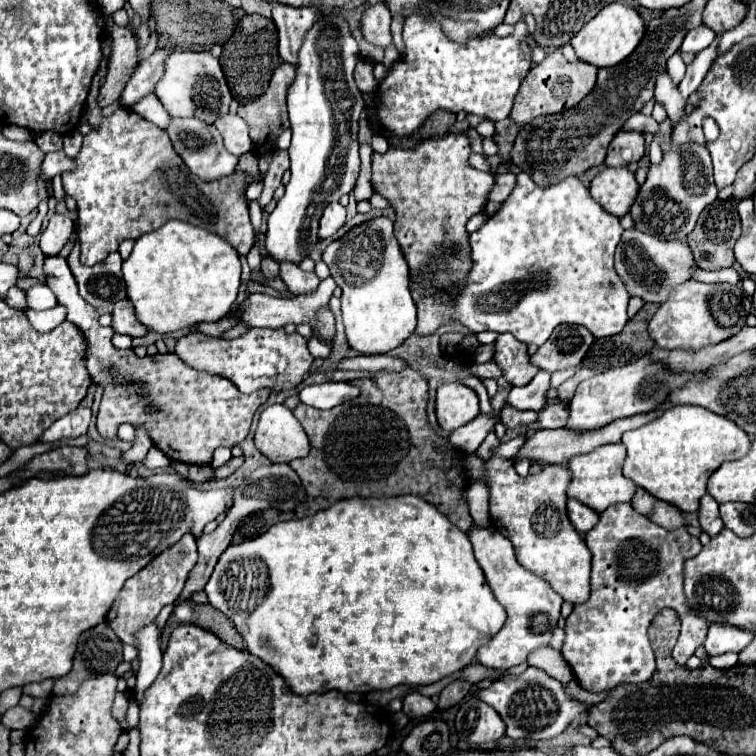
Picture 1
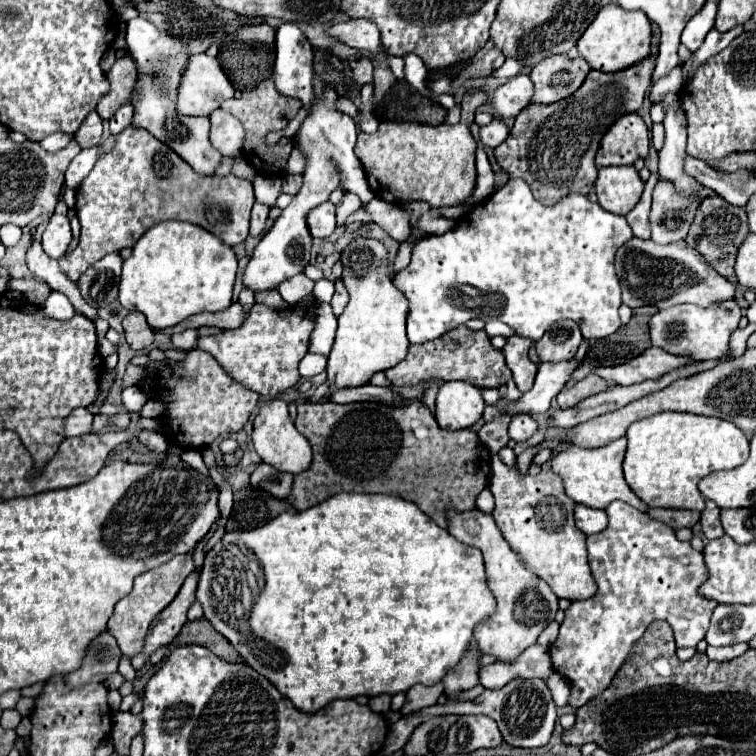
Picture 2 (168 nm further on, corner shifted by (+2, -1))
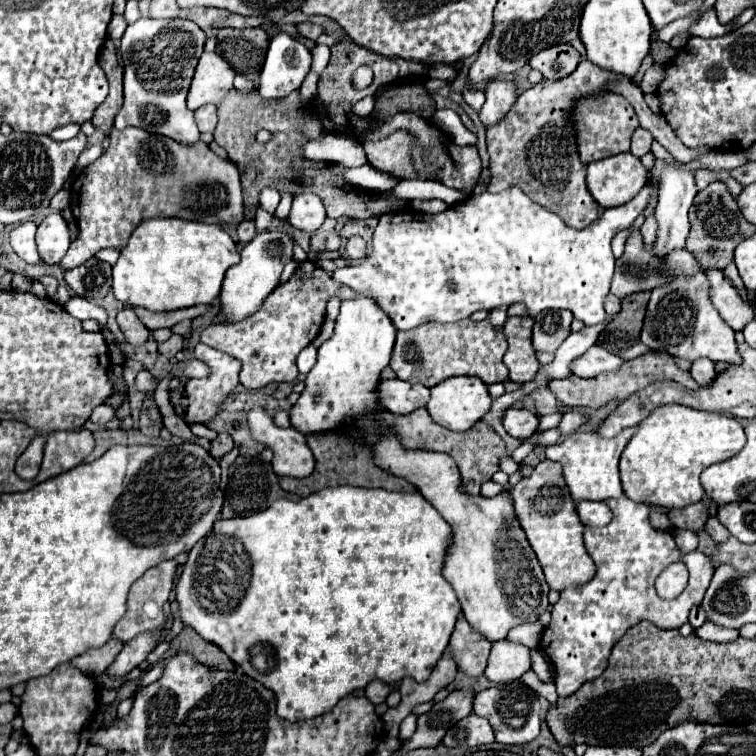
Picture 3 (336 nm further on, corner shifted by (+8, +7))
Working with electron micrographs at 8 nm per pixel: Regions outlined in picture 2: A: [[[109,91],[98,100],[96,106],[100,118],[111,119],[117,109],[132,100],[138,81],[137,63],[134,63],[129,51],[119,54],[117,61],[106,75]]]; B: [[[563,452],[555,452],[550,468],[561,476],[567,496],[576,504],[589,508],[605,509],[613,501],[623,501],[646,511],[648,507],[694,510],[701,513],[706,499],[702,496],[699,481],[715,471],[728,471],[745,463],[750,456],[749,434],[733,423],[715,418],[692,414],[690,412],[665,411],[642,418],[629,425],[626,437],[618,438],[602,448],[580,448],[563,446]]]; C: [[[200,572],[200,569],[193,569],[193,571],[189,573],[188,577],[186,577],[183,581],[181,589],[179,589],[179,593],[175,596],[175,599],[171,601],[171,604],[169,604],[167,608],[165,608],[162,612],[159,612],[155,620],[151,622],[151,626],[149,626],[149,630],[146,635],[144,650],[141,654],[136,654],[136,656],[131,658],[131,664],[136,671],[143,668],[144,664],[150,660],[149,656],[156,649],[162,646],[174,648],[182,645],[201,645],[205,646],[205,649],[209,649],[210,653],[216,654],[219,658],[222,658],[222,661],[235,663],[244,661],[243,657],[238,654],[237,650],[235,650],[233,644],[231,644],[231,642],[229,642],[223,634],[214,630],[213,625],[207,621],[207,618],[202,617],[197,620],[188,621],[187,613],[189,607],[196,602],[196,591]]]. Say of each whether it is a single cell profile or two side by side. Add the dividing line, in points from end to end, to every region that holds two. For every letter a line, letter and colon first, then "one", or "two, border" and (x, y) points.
A: one
B: two, border (626, 437), (627, 443), (621, 462), (622, 474), (630, 489), (647, 507)
C: two, border (187, 620), (178, 633), (169, 645)

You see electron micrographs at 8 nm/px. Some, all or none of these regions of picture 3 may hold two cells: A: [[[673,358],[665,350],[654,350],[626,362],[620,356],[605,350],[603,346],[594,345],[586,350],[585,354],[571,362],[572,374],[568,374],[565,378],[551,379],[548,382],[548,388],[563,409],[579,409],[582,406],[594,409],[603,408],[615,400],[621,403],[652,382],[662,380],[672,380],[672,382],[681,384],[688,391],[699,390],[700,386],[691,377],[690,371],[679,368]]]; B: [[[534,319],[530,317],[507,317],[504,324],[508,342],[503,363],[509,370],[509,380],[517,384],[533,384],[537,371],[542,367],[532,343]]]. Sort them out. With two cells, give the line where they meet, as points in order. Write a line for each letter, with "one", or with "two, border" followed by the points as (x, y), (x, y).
A: two, border (624, 361), (617, 369), (601, 372), (592, 377), (580, 377), (572, 373)
B: one

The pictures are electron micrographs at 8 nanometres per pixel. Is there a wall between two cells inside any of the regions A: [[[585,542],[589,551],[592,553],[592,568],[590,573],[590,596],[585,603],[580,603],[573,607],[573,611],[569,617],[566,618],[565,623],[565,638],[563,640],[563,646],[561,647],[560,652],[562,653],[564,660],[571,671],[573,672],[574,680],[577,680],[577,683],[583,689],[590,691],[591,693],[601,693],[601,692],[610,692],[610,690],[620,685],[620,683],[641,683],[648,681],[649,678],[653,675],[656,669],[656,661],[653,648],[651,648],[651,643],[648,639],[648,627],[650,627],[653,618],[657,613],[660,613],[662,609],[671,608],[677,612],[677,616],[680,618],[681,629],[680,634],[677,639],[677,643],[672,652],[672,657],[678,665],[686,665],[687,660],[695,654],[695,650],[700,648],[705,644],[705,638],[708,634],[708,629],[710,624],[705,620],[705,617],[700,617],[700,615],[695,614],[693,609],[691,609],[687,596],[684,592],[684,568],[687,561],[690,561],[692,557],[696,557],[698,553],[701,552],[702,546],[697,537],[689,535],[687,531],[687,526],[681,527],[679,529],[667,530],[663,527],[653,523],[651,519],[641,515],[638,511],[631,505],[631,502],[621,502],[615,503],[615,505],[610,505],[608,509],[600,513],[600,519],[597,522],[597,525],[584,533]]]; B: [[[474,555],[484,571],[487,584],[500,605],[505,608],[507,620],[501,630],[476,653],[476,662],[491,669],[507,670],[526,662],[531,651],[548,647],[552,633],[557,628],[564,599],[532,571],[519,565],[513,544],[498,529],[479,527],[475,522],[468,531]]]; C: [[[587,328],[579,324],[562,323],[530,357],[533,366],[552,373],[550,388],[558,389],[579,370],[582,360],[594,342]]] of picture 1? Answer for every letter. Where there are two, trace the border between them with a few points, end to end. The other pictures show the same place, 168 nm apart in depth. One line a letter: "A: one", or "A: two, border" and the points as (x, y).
A: one
B: one
C: two, border (579, 366), (556, 370), (552, 374)

